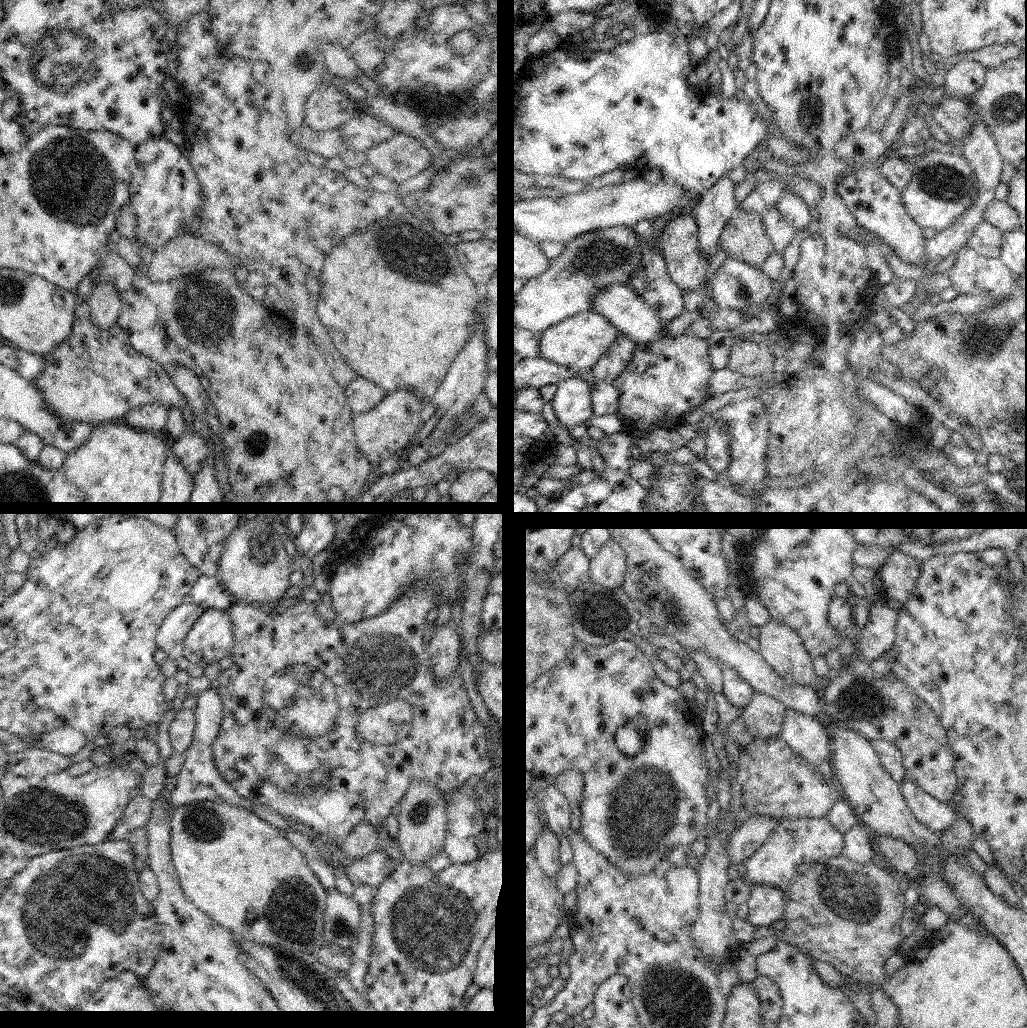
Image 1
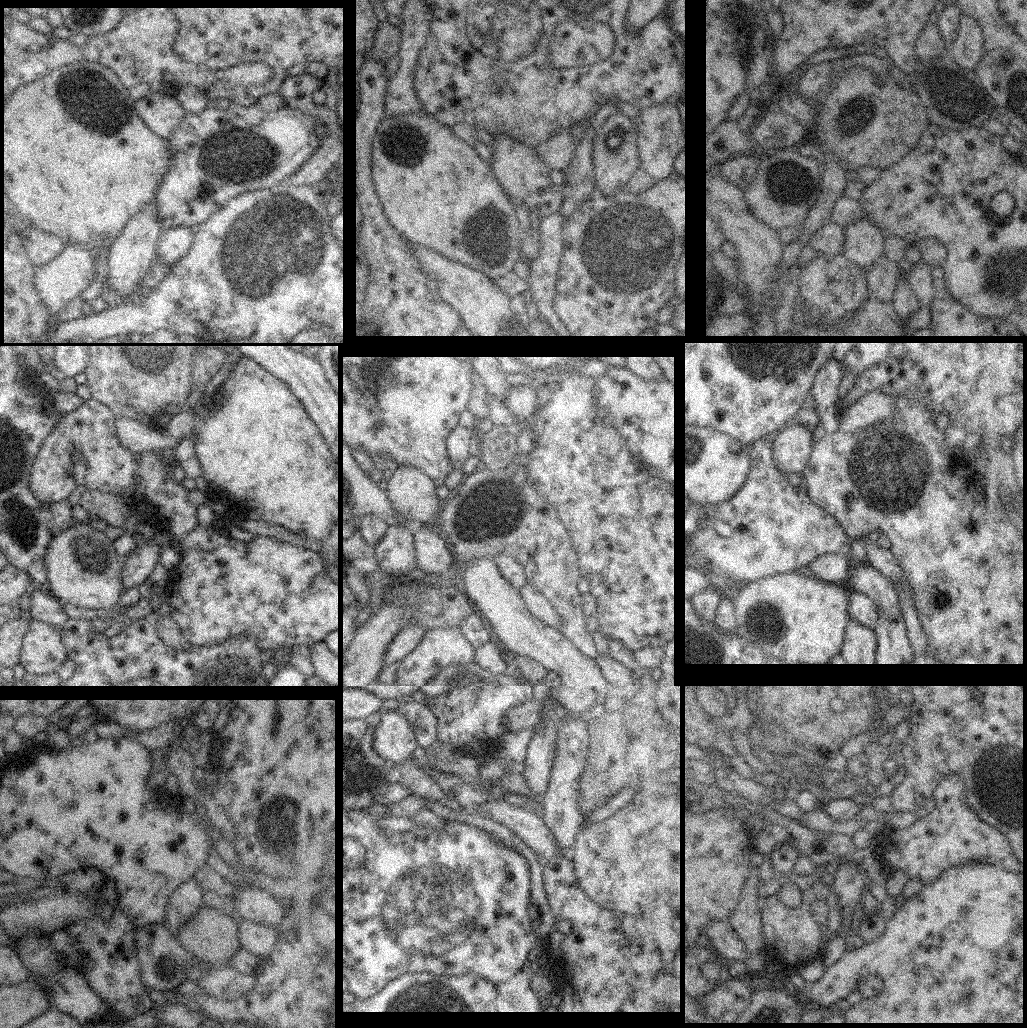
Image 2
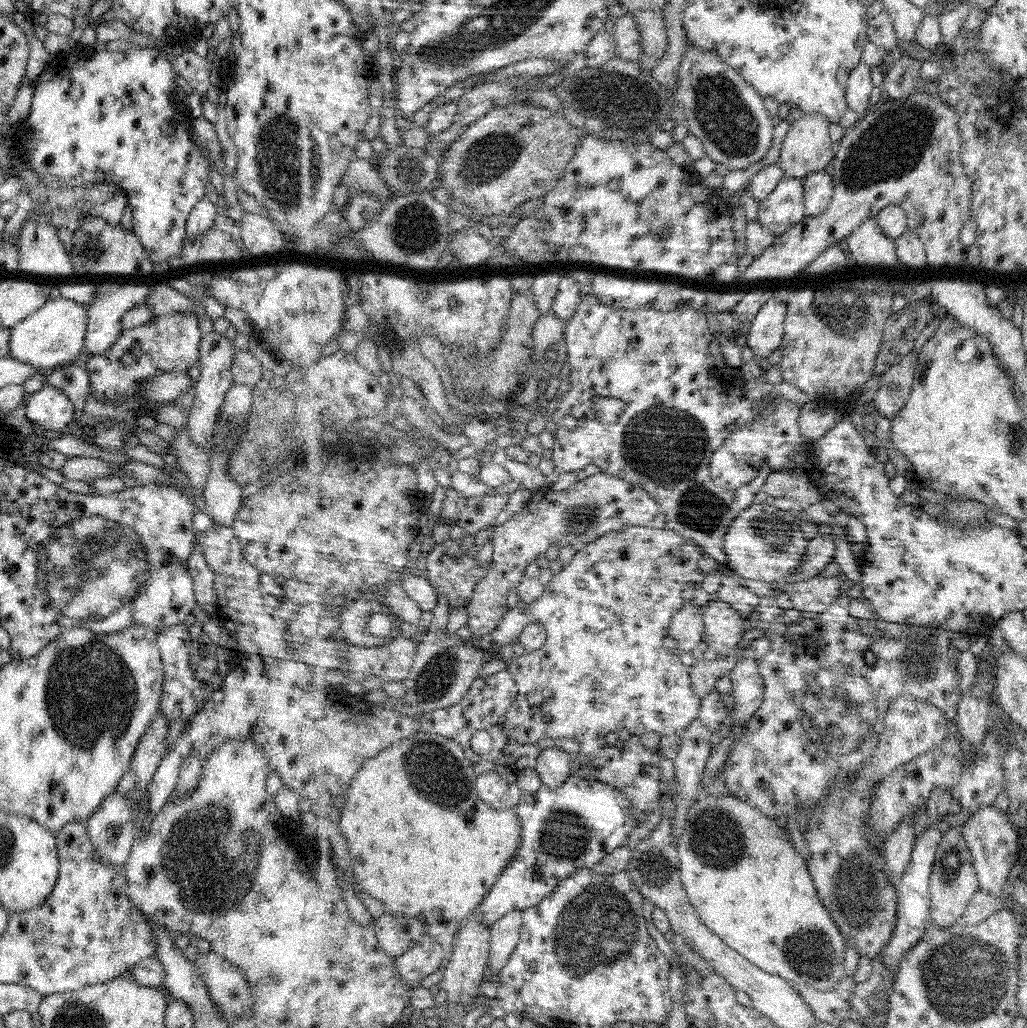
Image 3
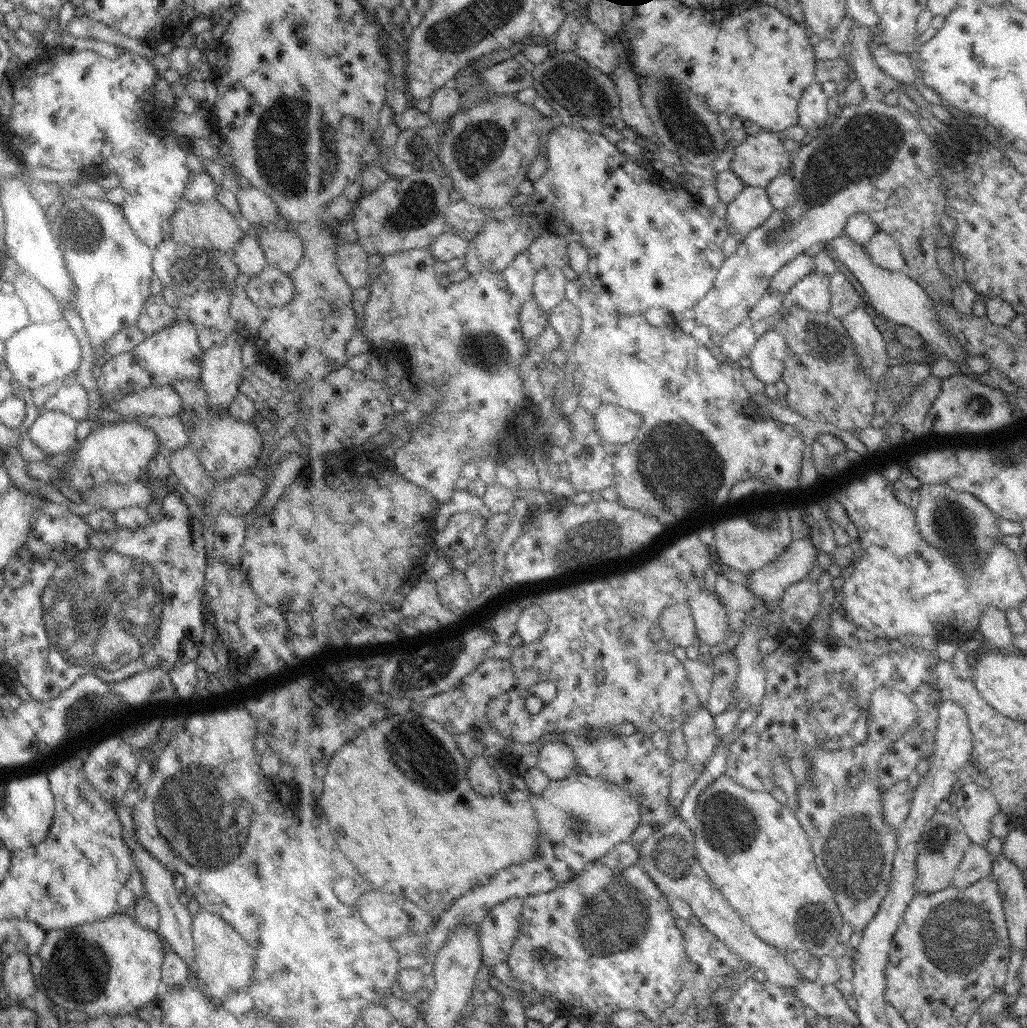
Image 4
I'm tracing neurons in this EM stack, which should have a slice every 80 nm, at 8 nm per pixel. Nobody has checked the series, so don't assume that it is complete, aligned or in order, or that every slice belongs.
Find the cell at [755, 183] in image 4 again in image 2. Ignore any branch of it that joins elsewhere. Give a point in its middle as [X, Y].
[411, 490]

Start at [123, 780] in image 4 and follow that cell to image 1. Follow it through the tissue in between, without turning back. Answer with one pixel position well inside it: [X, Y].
[104, 303]

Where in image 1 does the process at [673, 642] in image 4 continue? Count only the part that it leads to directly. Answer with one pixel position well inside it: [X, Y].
[175, 630]

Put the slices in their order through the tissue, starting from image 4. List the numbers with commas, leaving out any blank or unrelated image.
4, 3, 2, 1

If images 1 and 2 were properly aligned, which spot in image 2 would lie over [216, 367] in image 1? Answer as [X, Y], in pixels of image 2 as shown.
[898, 525]

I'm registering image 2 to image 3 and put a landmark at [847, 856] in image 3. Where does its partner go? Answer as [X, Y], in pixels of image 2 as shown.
[518, 145]

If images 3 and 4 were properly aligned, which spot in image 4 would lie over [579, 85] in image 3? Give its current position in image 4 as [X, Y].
[552, 79]

